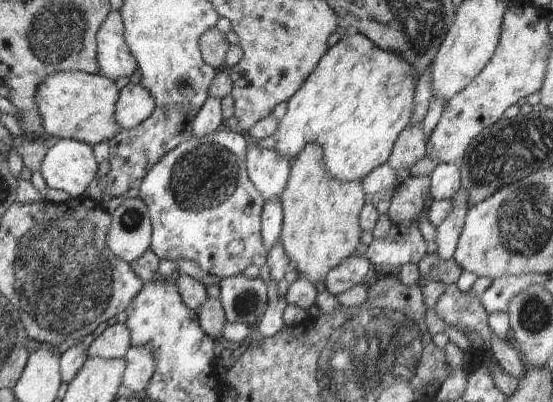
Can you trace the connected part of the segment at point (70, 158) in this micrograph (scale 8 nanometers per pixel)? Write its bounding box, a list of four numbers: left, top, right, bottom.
[39,138,97,198]

